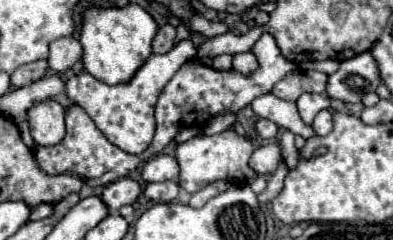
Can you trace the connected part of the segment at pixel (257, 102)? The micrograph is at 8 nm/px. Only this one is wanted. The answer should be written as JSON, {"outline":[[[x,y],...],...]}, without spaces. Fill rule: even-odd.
{"outline":[[[266,93],[266,95],[260,95],[260,97],[254,99],[254,101],[250,103],[250,107],[254,109],[254,113],[256,113],[258,117],[270,119],[270,121],[274,121],[278,127],[290,129],[292,133],[302,135],[304,139],[308,139],[308,137],[314,135],[312,127],[306,127],[304,121],[300,119],[298,109],[296,109],[296,103],[292,103],[292,101],[284,101],[284,99],[274,97],[272,93]]]}

